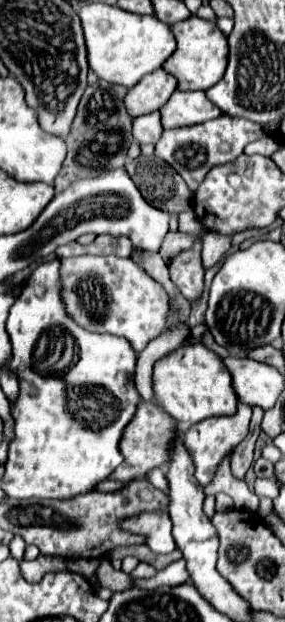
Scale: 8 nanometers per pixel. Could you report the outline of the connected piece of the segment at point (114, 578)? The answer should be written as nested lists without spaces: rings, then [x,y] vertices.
[[[107,557],[101,559],[101,565],[97,567],[97,577],[99,577],[99,587],[107,587],[111,591],[125,591],[133,587],[133,579],[123,571],[115,571]]]

